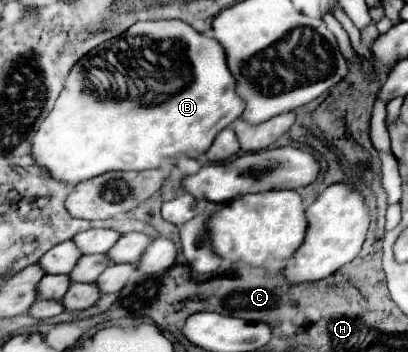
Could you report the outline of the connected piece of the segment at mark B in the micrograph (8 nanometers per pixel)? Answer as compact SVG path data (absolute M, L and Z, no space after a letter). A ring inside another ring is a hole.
M182 20L136 22L124 34L106 40L72 66L52 112L48 112L30 140L30 156L48 176L72 186L112 170L150 170L178 156L198 158L212 146L220 130L240 118L244 102L236 96L234 86L236 82L226 66L224 50L214 38L196 32ZM108 82L114 82L116 88L118 82L126 84L126 94L134 90L134 94L140 94L140 102L148 106L136 104L130 98L106 96L124 94L122 88L114 90Z

